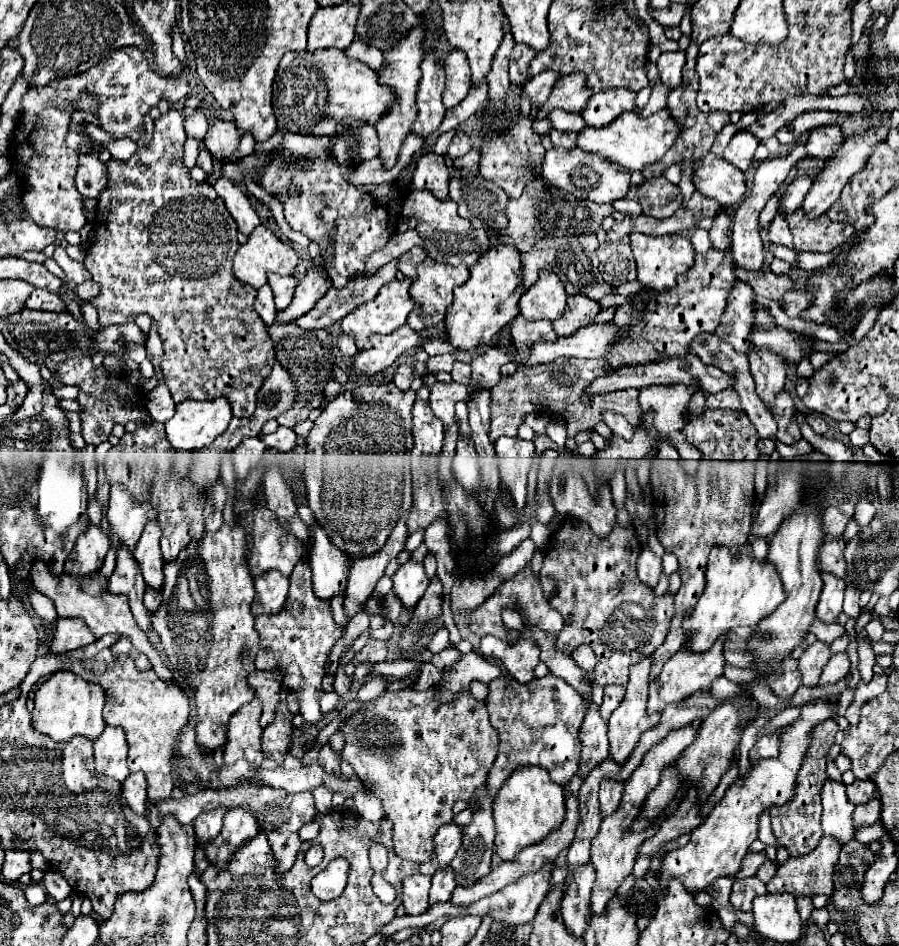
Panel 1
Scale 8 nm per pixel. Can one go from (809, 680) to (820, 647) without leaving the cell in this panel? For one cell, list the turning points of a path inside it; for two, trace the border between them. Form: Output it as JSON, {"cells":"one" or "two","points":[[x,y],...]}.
{"cells":"one","points":[[814,652]]}

